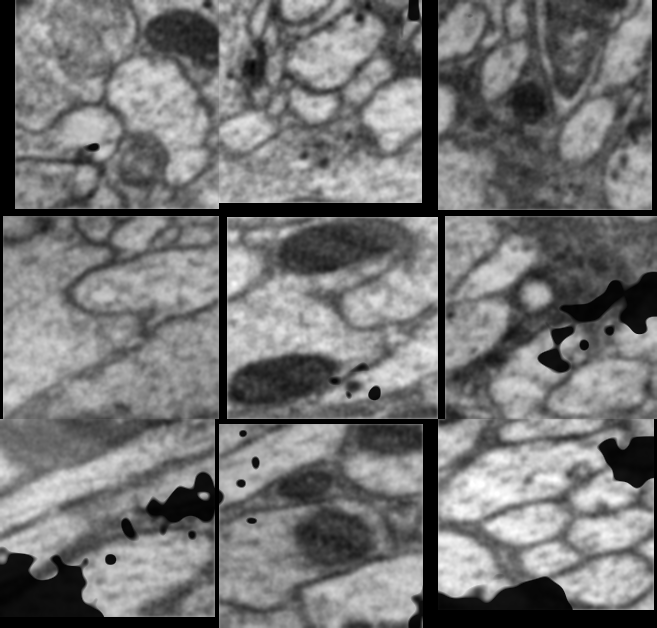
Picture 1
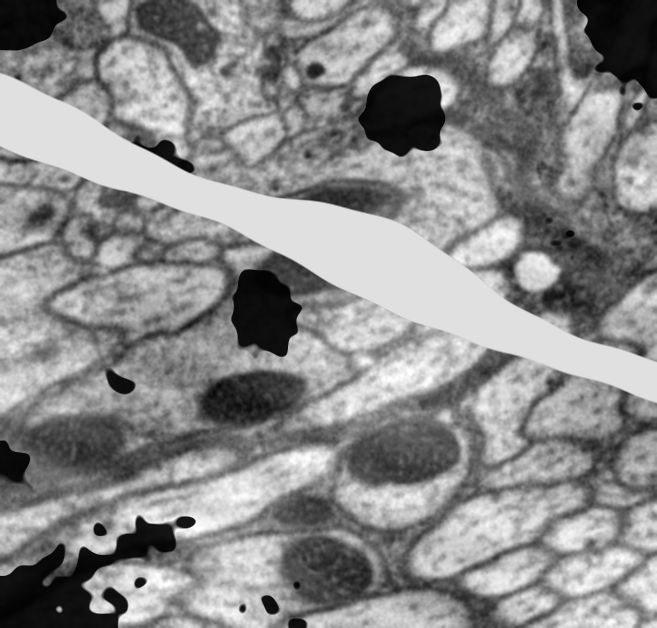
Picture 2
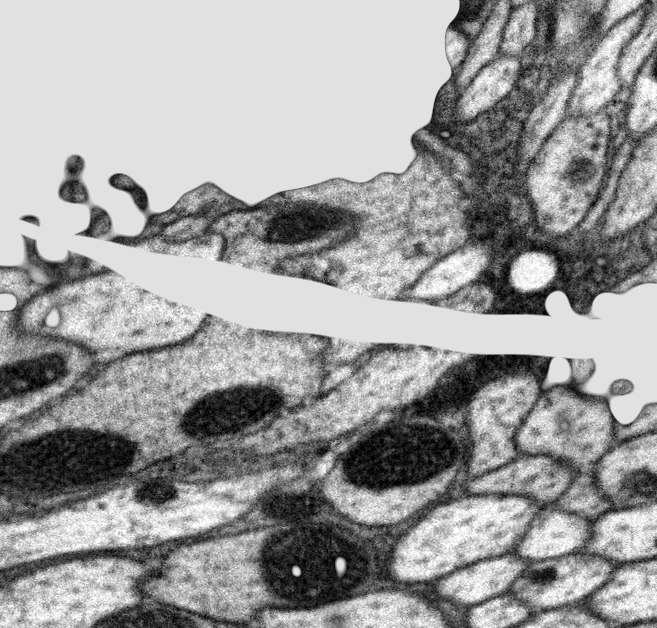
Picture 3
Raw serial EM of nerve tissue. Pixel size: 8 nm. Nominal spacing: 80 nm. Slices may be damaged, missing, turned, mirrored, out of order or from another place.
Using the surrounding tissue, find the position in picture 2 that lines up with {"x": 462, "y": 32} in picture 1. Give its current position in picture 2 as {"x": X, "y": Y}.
{"x": 477, "y": 7}

